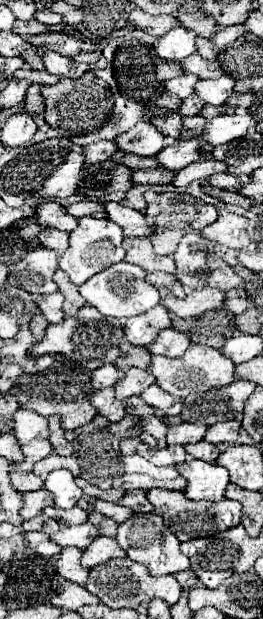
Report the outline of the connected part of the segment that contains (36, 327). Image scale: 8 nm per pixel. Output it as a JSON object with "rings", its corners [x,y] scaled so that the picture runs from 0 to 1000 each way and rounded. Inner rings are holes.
{"rings":[[[137,507],[137,511],[122,514],[114,533],[122,533],[122,540],[129,540],[137,549],[160,549],[160,543],[167,543],[167,536],[175,536],[175,527],[183,527],[183,517],[167,517],[152,507]]]}

